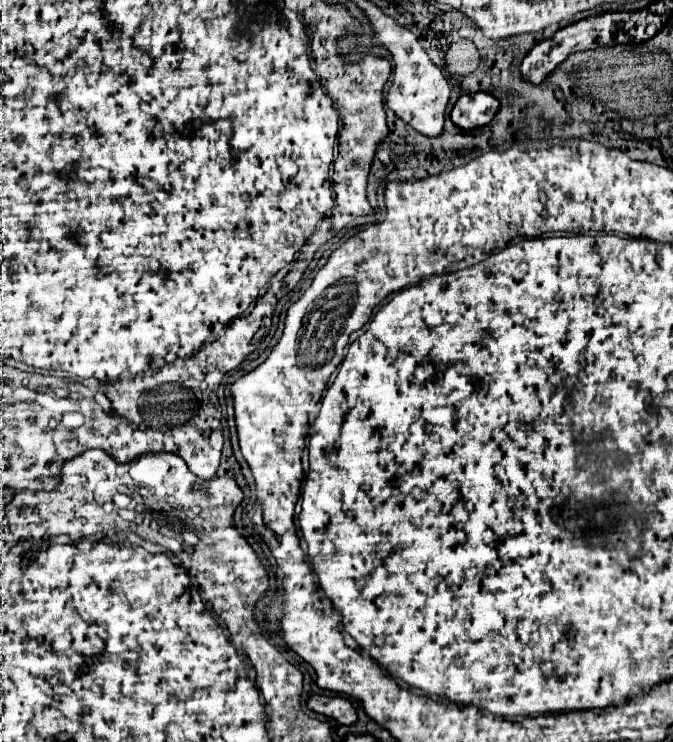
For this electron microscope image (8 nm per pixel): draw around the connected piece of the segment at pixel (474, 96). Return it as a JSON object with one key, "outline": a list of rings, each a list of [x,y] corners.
{"outline":[[[469,93],[459,97],[451,111],[451,121],[461,129],[477,129],[487,125],[499,111],[499,103],[489,93]]]}

